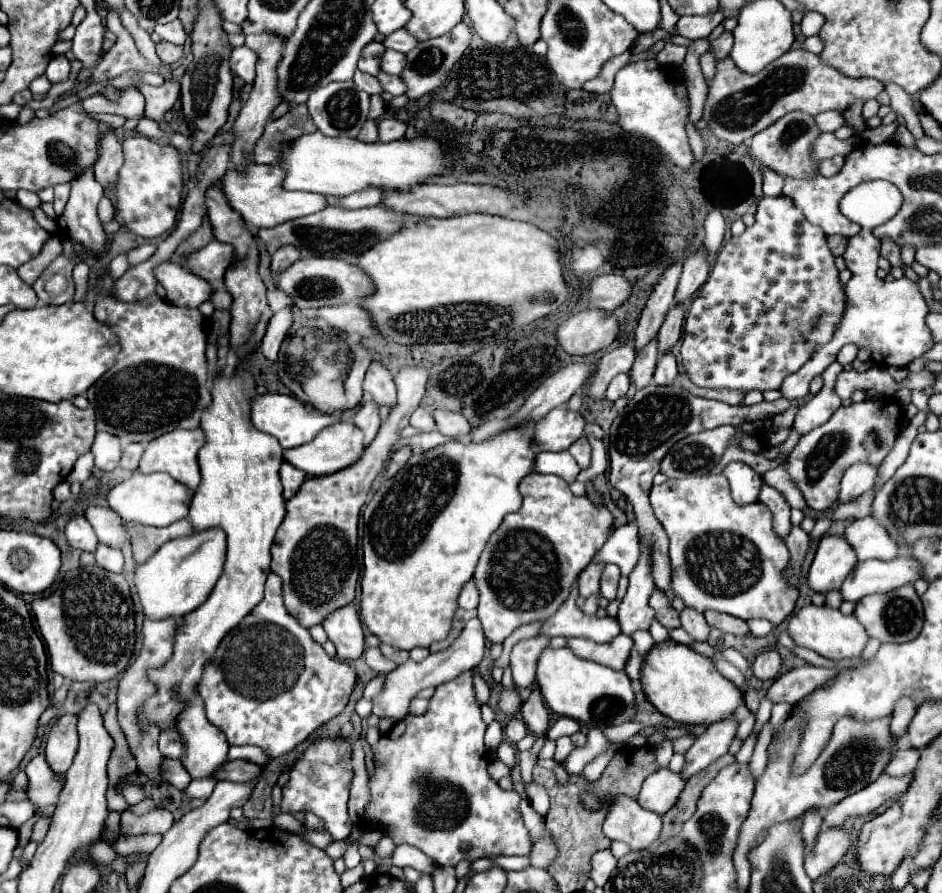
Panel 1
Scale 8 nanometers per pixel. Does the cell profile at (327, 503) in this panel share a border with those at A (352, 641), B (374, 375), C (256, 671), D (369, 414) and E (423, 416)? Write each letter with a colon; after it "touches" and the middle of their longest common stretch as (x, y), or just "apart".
A: touches (336, 609)
B: touches (396, 393)
C: touches (284, 604)
D: touches (376, 435)
E: touches (412, 414)

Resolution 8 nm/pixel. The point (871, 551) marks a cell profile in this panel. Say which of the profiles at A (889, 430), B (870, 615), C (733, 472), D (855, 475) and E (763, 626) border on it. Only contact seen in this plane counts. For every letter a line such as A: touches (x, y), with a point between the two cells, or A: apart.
A: apart
B: apart
C: apart
D: apart
E: apart

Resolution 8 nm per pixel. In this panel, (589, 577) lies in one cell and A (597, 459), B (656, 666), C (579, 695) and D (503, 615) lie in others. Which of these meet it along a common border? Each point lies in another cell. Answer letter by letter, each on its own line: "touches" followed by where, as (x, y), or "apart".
A: apart
B: apart
C: apart
D: touches (579, 574)

